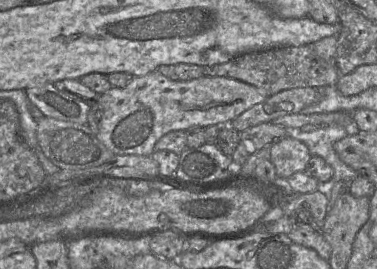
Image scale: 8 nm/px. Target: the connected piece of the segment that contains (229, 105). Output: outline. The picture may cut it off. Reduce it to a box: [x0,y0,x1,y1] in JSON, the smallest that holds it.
[87,70,267,156]

